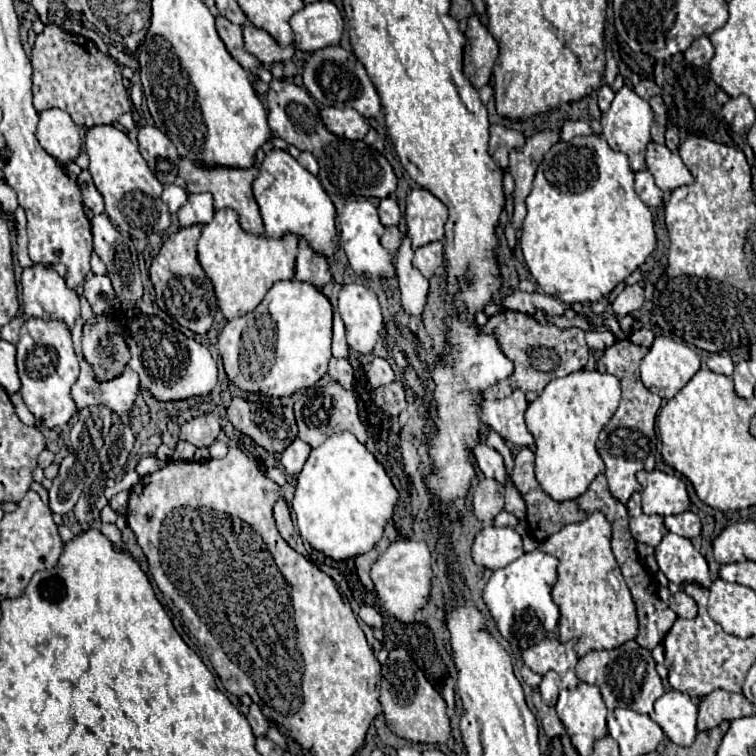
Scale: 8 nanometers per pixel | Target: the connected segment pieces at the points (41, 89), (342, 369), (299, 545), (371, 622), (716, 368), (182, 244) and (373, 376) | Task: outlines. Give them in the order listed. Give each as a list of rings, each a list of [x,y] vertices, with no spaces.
[[[47,24],[33,44],[33,104],[37,112],[61,108],[69,112],[77,126],[91,128],[95,124],[115,124],[117,118],[131,110],[129,94],[123,86],[121,64],[103,54],[93,40]]]
[[[331,358],[331,360],[329,360],[329,370],[327,370],[327,374],[329,374],[335,382],[339,382],[343,388],[347,388],[347,390],[353,388],[353,368],[351,368],[351,364],[349,364],[347,358],[341,358],[341,360]]]
[[[279,498],[279,500],[275,502],[275,506],[273,506],[273,518],[275,518],[275,524],[277,524],[277,530],[279,530],[281,538],[283,538],[291,548],[295,548],[297,552],[301,552],[301,554],[307,556],[307,550],[305,550],[305,546],[303,546],[303,540],[301,540],[299,532],[295,530],[293,522],[291,522],[289,506],[287,506],[287,502],[285,502],[283,498]]]
[[[363,604],[363,606],[361,606],[361,612],[359,612],[359,616],[361,616],[361,620],[363,620],[367,626],[371,626],[371,628],[383,627],[383,619],[381,614],[379,614],[375,608],[367,606],[367,604]]]
[[[711,354],[707,360],[707,366],[717,374],[725,374],[725,376],[733,374],[733,362],[727,354]]]
[[[189,226],[171,234],[161,246],[157,258],[153,258],[149,276],[153,276],[153,286],[155,286],[159,308],[165,308],[167,314],[175,318],[181,326],[197,334],[205,334],[213,324],[213,316],[217,312],[217,300],[215,300],[211,280],[205,276],[197,260],[199,232],[201,232],[199,226]]]
[[[373,358],[369,364],[369,370],[367,370],[367,380],[373,388],[379,388],[383,384],[391,384],[395,380],[395,374],[393,374],[393,368],[389,366],[387,360]]]

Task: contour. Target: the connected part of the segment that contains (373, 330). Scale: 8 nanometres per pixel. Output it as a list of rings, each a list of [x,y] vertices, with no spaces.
[[[345,284],[339,292],[337,310],[345,324],[349,350],[355,354],[373,352],[379,332],[383,330],[383,316],[377,296],[363,284]]]

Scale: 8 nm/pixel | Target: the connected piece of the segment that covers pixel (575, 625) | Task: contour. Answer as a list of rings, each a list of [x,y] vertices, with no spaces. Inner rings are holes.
[[[593,512],[583,522],[563,526],[561,532],[543,540],[539,550],[559,560],[559,578],[553,586],[553,600],[561,610],[559,638],[563,642],[577,638],[577,656],[591,650],[611,650],[637,636],[635,602],[611,552],[611,524],[601,512]],[[613,581],[620,582],[616,591]]]

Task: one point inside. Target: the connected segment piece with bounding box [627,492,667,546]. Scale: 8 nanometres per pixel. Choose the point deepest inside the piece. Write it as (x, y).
(648, 529)

